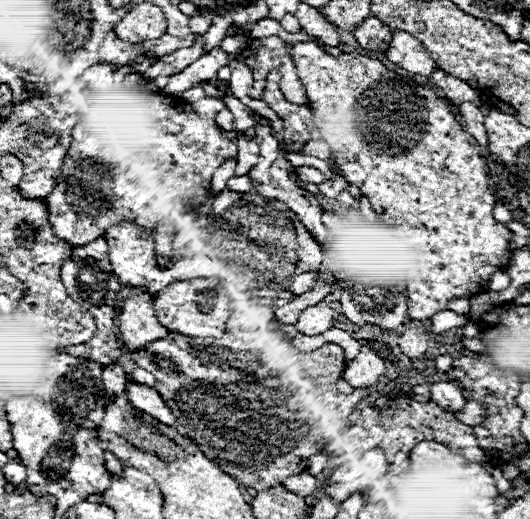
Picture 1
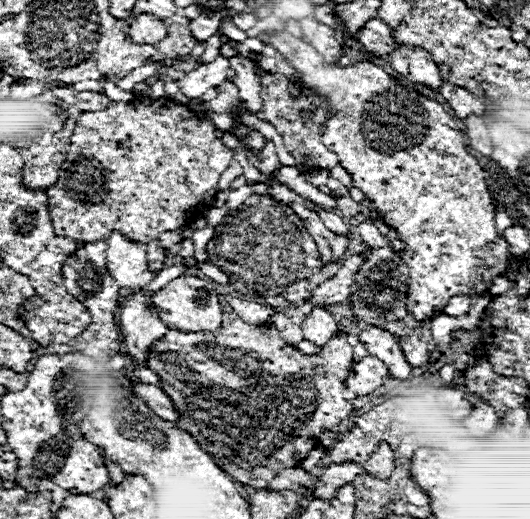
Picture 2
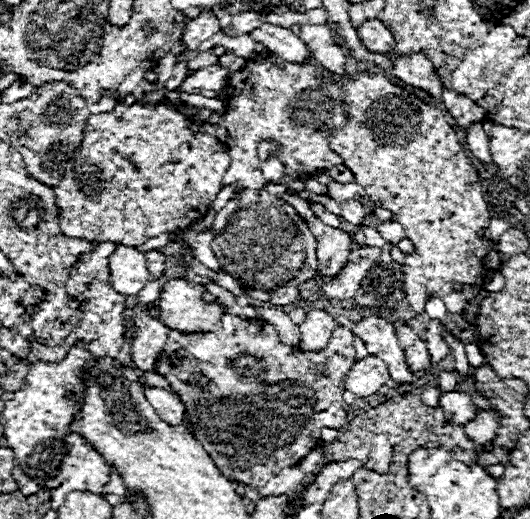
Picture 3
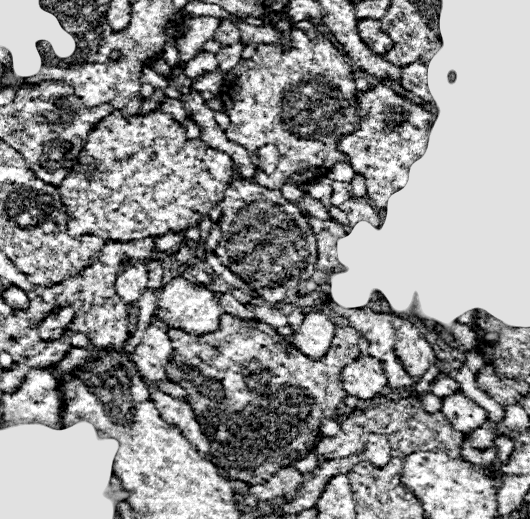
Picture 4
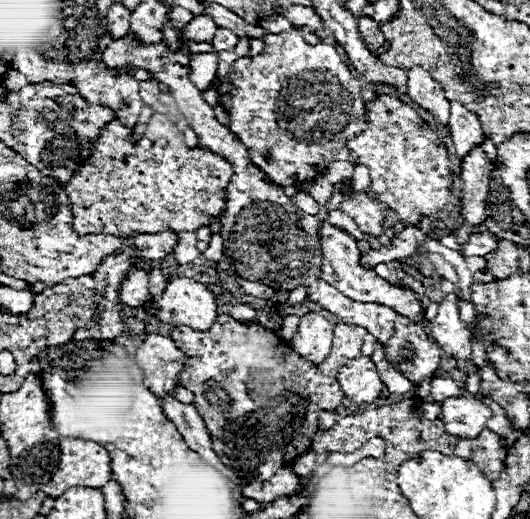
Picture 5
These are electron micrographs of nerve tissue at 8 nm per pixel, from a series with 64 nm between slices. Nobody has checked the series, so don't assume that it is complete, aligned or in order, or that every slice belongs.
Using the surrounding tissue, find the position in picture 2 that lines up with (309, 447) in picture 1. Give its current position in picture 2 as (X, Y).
(304, 443)

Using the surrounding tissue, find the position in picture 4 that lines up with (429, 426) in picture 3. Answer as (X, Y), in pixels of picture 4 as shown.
(429, 426)

